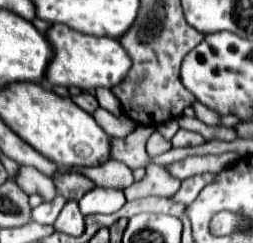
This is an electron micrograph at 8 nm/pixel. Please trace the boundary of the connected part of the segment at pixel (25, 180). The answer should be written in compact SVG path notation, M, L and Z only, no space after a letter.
M22 166L20 174L16 178L16 184L26 192L26 194L38 194L42 196L46 202L54 200L58 196L58 188L54 186L52 178L30 168L30 166Z

